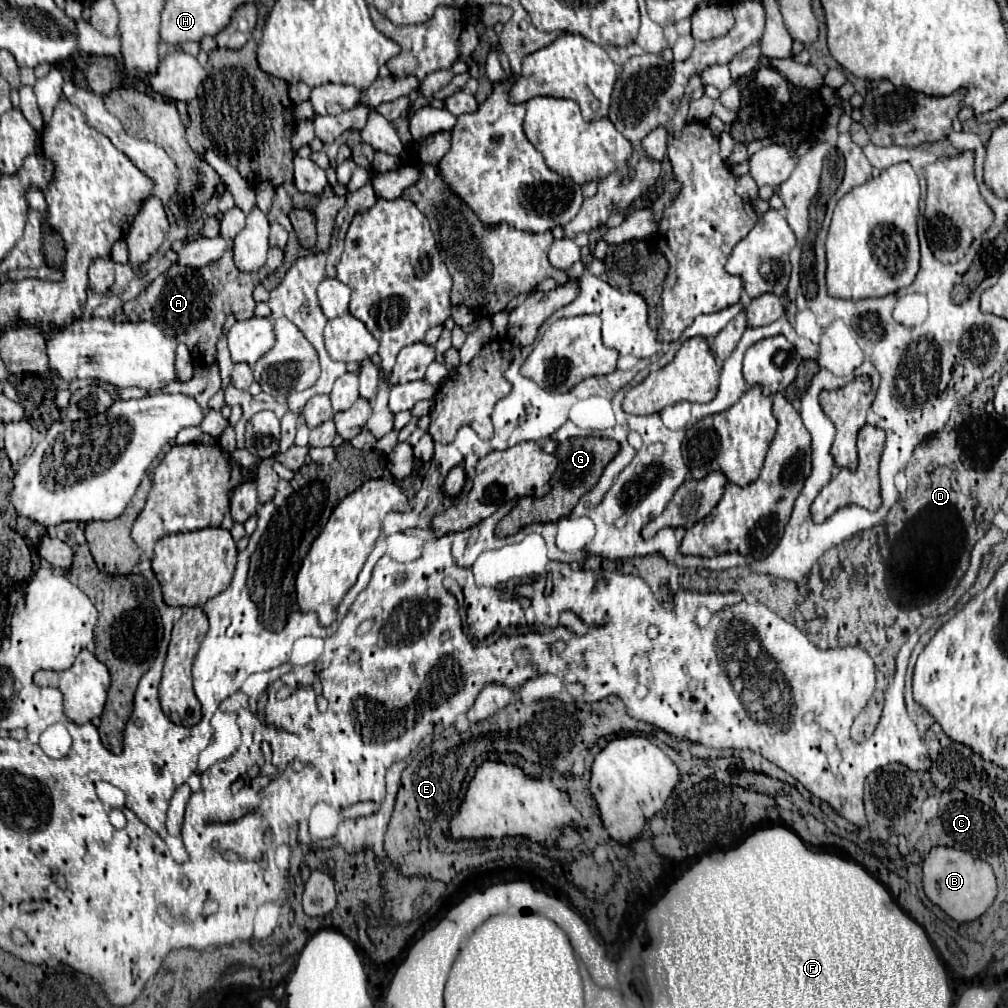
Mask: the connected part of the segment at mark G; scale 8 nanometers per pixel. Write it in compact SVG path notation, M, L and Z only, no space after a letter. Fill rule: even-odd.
M570 438L570 440L562 442L556 452L560 462L552 476L552 490L542 498L519 498L511 512L496 526L496 536L502 538L502 536L516 534L522 526L532 524L532 522L556 522L560 518L570 516L570 512L578 504L580 496L584 492L592 490L592 486L596 486L606 464L618 454L618 450L620 450L620 444L610 438ZM602 456L604 456L604 466L602 466ZM592 478L594 478L594 482L592 482Z

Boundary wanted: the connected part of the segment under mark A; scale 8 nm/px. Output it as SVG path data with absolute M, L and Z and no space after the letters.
M270 248L268 250L268 262L256 270L256 272L240 272L234 266L232 260L232 250L226 250L226 254L200 268L200 270L190 270L180 264L172 264L168 272L164 272L162 286L160 280L156 280L150 290L146 288L136 296L134 300L124 304L124 312L128 320L140 322L140 320L152 320L164 328L168 336L176 336L178 342L188 344L188 350L192 352L194 360L200 364L214 364L216 362L216 342L222 332L222 324L228 314L232 314L238 320L246 320L254 316L254 298L252 290L256 284L260 284L266 276L270 276L284 260L284 252L280 248Z

